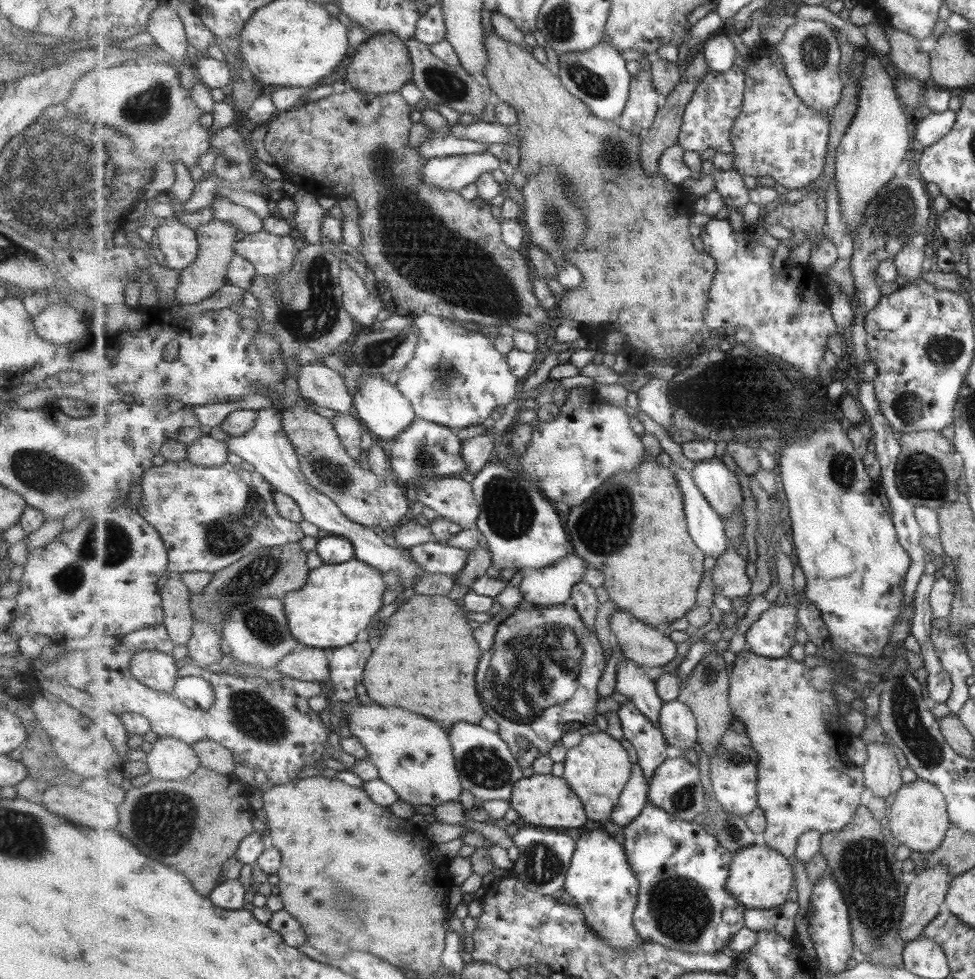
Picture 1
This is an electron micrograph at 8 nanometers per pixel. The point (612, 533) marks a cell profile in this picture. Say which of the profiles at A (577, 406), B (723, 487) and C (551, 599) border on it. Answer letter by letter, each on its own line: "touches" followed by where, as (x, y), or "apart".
A: touches (609, 479)
B: apart
C: touches (580, 557)

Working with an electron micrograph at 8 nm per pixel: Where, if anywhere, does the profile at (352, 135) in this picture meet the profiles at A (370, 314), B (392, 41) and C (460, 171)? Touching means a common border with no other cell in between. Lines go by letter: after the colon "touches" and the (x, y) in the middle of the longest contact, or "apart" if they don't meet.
A: touches (382, 301)
B: touches (375, 93)
C: touches (432, 185)

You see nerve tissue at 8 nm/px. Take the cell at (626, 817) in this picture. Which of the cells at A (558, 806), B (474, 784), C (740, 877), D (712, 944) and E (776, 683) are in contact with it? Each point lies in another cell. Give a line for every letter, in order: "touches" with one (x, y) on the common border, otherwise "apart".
A: apart
B: apart
C: apart
D: touches (637, 816)
E: apart

